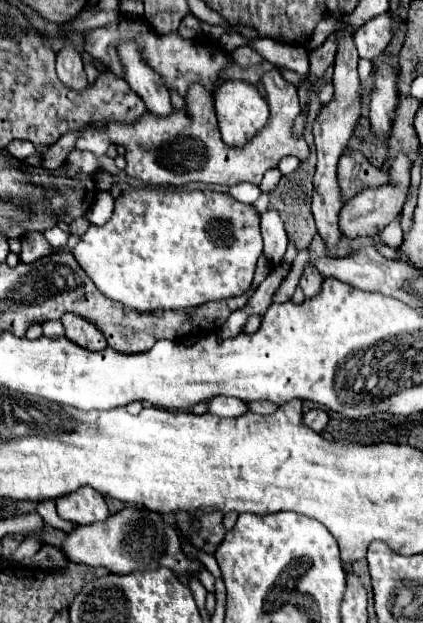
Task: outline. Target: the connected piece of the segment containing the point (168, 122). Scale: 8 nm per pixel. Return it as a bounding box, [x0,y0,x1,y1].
[75,68,309,186]

